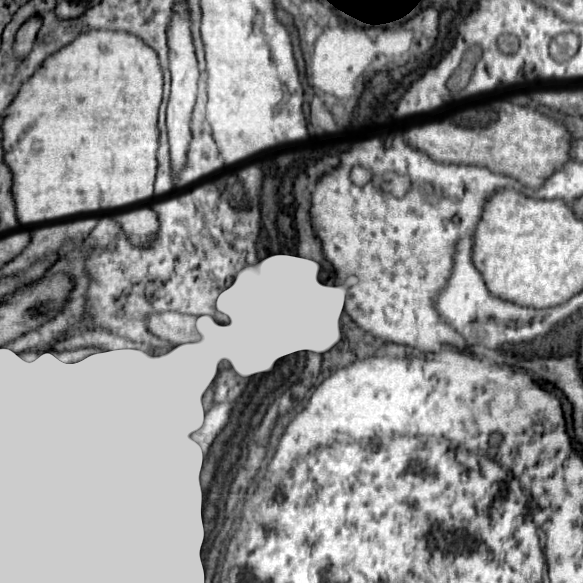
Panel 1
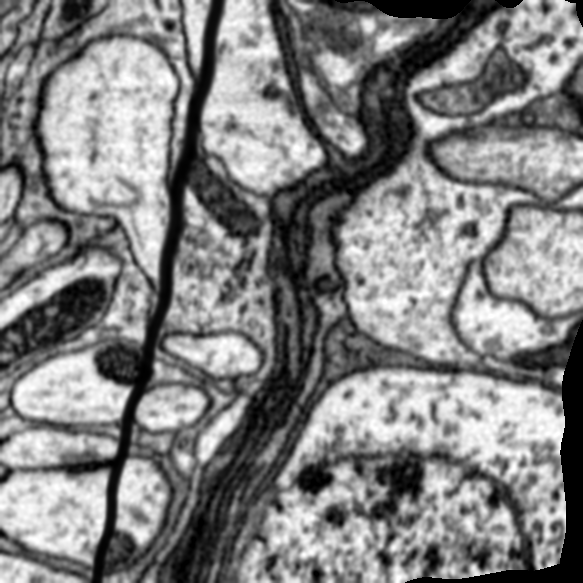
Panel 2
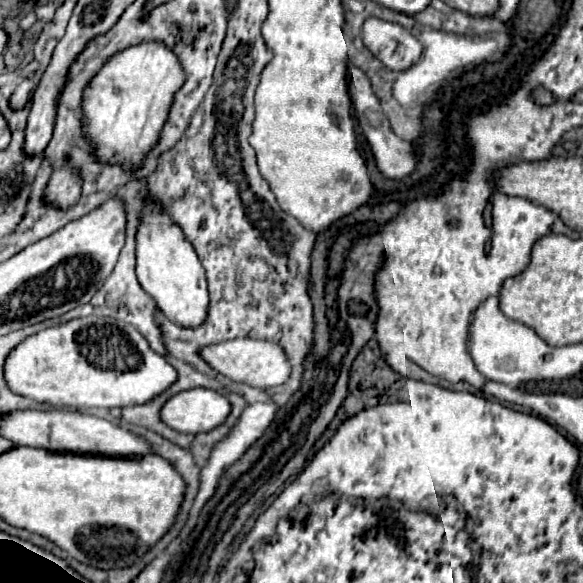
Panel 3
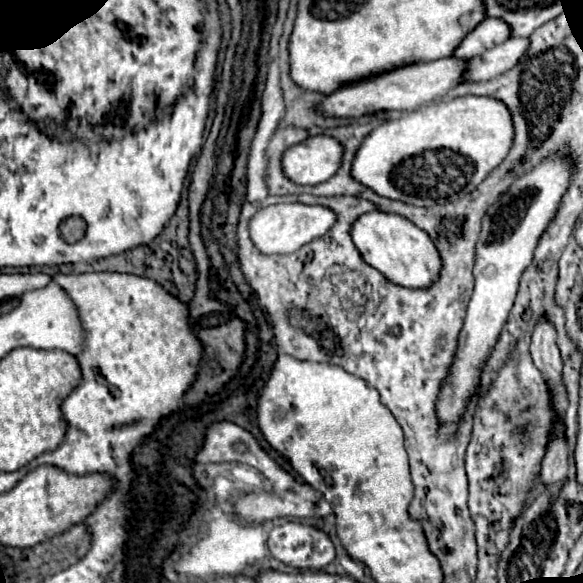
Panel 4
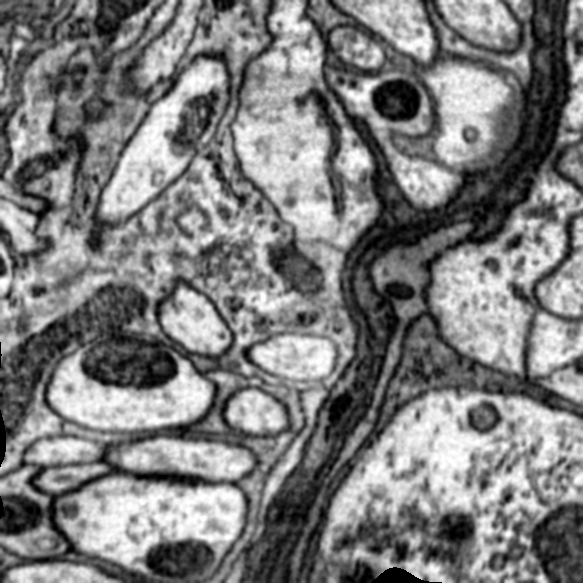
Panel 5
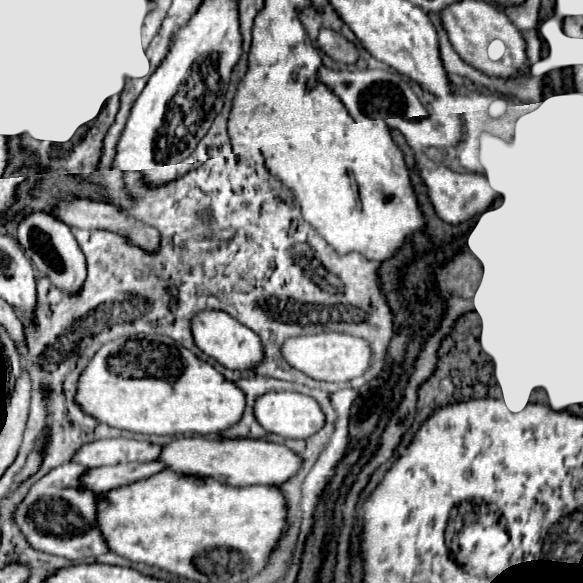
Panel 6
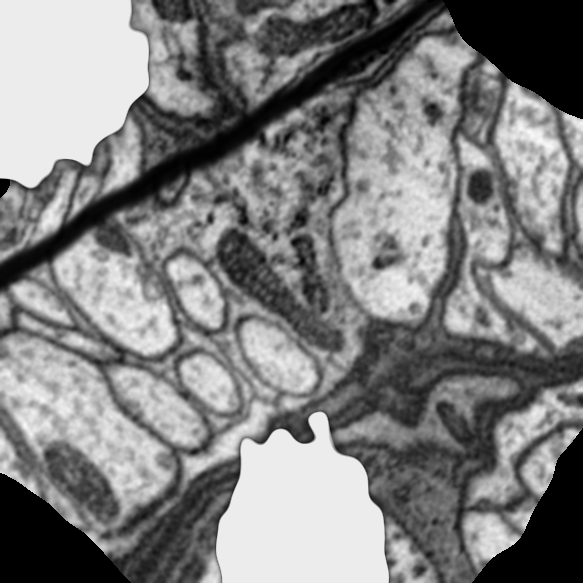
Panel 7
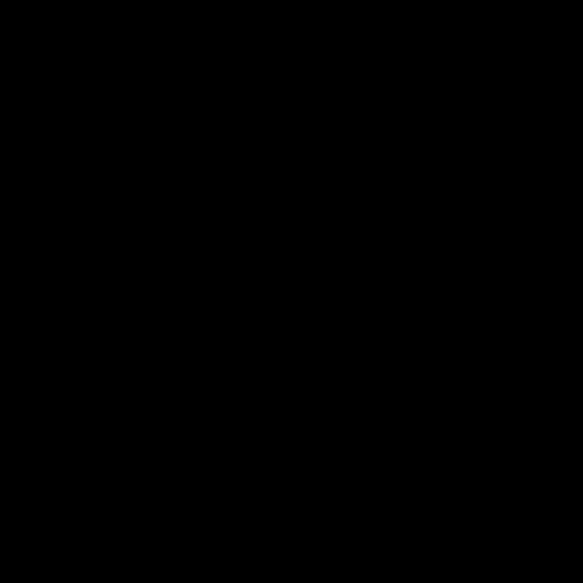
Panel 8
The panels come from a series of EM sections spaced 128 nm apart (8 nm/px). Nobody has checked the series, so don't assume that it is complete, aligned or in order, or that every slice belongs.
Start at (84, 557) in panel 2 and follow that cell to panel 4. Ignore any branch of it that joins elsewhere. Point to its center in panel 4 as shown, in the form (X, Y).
(360, 24)

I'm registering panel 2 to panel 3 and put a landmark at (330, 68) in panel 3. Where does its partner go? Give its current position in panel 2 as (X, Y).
(274, 48)

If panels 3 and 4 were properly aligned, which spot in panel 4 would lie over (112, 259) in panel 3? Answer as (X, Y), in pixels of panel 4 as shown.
(476, 254)

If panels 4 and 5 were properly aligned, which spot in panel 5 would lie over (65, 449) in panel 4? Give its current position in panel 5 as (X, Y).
(555, 208)

